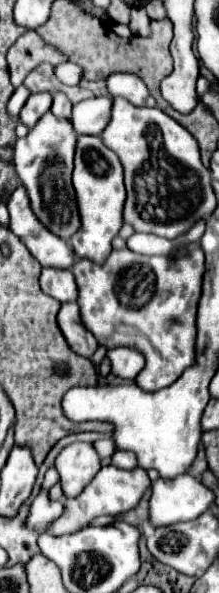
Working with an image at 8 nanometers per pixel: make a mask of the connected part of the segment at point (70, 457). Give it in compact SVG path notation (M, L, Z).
M71 443L55 459L55 467L61 475L65 497L79 495L85 485L101 469L101 459L93 443Z

